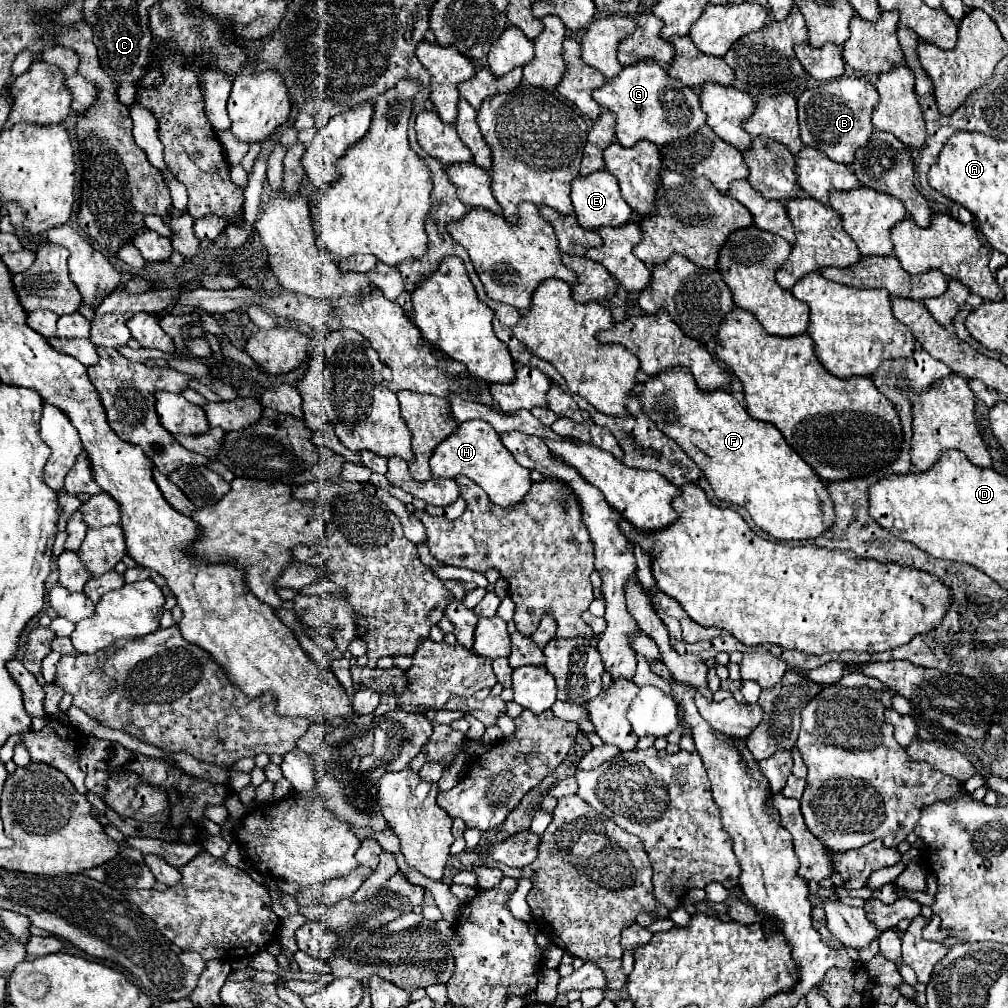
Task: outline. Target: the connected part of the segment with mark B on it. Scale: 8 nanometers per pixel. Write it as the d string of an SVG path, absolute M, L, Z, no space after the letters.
M841 76L817 88L805 90L797 100L803 144L825 152L833 162L851 164L855 160L855 152L867 146L875 130L871 114L877 108L877 104L879 104L879 94L871 84L871 80L865 76L863 78Z

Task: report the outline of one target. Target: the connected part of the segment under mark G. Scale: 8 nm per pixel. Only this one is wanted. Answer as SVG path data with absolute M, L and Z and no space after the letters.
M641 60L639 64L623 68L615 80L611 78L605 82L603 88L595 90L593 98L599 106L609 108L617 114L617 140L625 148L635 146L635 142L639 142L639 140L649 140L657 146L665 146L665 144L671 144L673 140L695 134L697 130L701 130L707 124L707 114L701 110L699 94L695 90L683 86L681 82L675 82L675 78L671 78L667 74L667 70L655 60Z

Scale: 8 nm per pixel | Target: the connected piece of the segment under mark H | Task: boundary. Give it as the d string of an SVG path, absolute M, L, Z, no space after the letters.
M469 420L457 426L455 434L447 436L435 450L429 460L431 472L435 476L455 478L455 474L463 474L471 478L475 484L479 484L491 502L499 506L513 506L515 502L523 500L531 486L529 470L519 466L511 454L507 454L507 448L499 442L497 432L493 426L487 426L483 420Z

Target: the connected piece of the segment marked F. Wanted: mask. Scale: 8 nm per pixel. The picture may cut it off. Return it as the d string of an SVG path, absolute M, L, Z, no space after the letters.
M667 370L645 384L639 400L645 414L655 420L659 430L673 438L705 472L715 496L749 510L753 522L777 540L815 540L833 526L835 506L823 480L795 450L791 450L791 446L787 446L783 434L773 424L751 418L729 392L715 390L711 394L703 394L695 386L689 370Z

